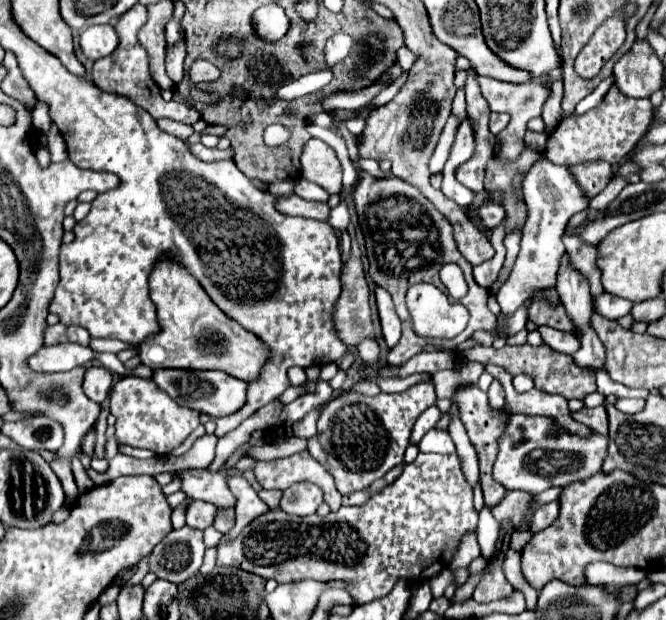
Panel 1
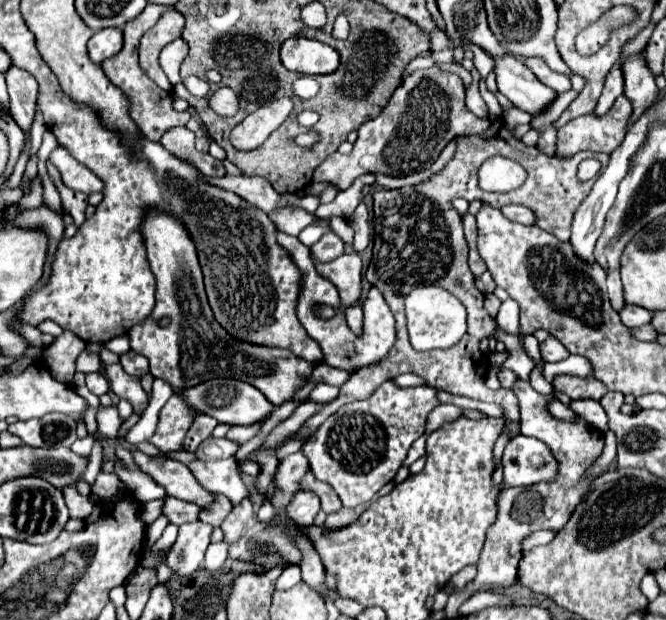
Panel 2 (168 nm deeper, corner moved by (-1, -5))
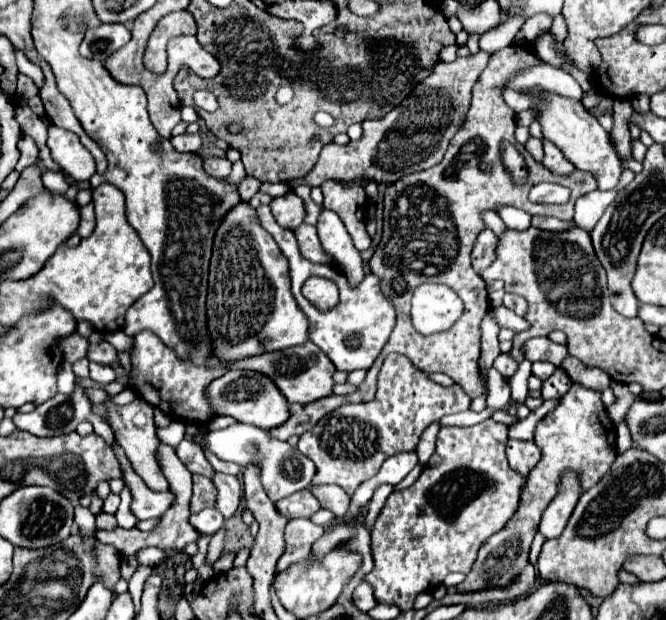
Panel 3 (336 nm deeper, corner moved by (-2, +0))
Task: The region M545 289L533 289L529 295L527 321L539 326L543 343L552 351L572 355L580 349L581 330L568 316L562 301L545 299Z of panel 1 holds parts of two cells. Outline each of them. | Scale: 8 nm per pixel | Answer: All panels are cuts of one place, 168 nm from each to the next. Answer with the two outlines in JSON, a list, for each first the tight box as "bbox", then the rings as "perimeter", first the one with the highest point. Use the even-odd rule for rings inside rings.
[{"bbox":[526,289,581,337],"perimeter":[[[533,289],[529,295],[529,305],[527,306],[526,313],[527,321],[539,327],[545,325],[562,332],[570,332],[574,336],[579,337],[581,330],[568,316],[562,301],[556,300],[551,302],[545,299],[545,289]]]},{"bbox":[538,326,580,355],"perimeter":[[[540,326],[538,332],[541,334],[543,343],[552,351],[561,354],[572,355],[572,353],[580,349],[580,339],[570,332],[562,332],[548,326]]]}]

